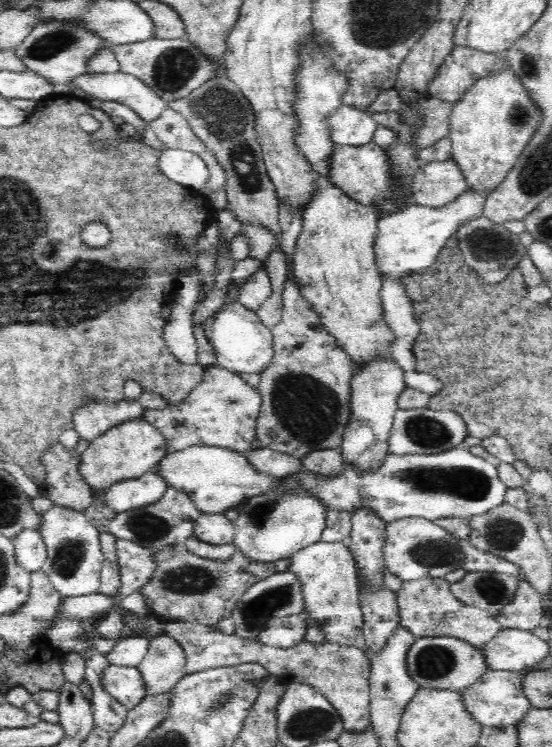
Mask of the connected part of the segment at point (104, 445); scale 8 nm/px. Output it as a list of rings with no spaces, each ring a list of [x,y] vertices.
[[[132,417],[99,434],[82,453],[80,473],[92,490],[104,489],[112,483],[127,478],[138,478],[151,472],[157,462],[168,453],[166,437],[158,427],[144,417]]]

